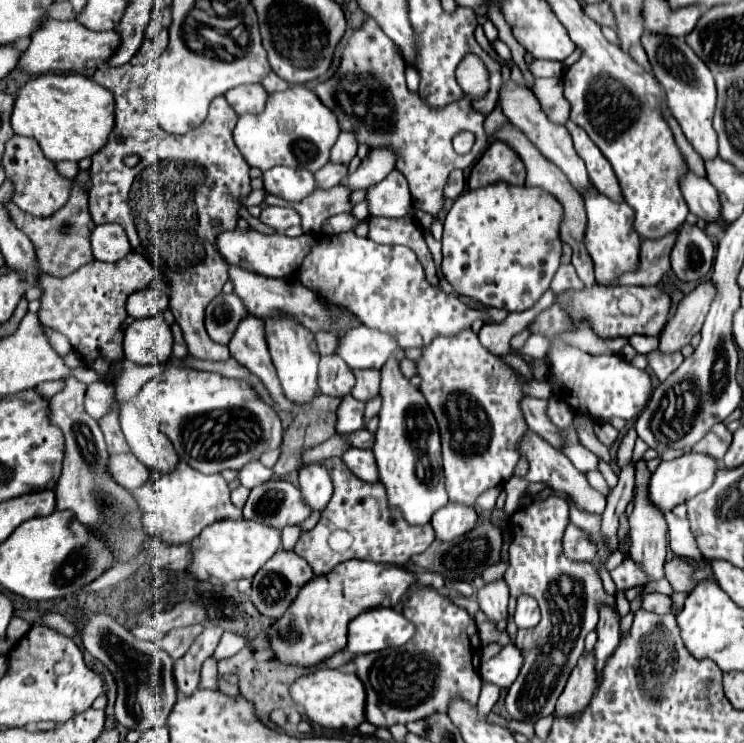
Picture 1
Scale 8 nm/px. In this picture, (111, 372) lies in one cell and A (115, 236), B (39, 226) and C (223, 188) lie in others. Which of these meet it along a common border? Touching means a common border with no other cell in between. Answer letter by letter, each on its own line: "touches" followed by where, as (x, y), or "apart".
A: touches (113, 261)
B: touches (65, 275)
C: touches (151, 262)

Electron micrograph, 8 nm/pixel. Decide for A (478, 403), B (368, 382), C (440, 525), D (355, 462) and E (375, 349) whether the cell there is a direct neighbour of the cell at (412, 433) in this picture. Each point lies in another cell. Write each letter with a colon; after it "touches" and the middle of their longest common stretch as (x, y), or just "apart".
A: touches (439, 440)
B: touches (379, 382)
C: touches (436, 511)
D: touches (374, 462)
E: touches (387, 362)

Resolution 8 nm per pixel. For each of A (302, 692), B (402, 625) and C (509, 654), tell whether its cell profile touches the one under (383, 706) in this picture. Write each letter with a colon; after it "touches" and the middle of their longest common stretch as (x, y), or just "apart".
A: touches (364, 691)
B: touches (394, 646)
C: touches (479, 671)

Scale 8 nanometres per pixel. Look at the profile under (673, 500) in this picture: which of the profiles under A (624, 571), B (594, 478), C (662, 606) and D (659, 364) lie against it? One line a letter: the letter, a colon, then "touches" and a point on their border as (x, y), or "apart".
A: apart
B: apart
C: apart
D: apart

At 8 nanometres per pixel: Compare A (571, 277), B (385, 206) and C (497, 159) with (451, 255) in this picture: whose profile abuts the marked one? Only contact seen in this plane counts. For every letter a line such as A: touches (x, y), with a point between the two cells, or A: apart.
A: touches (554, 275)
B: apart
C: touches (495, 183)

